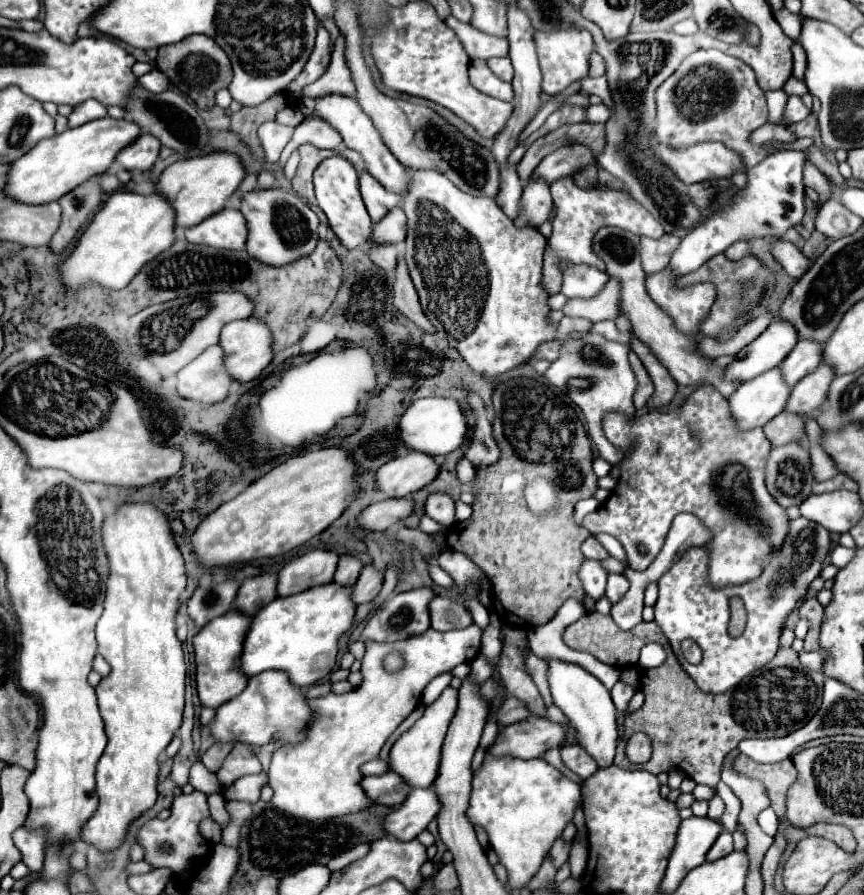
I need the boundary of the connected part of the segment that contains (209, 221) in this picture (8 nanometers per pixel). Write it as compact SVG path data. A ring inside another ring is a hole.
M223 208L217 214L205 218L201 224L187 228L185 232L187 242L213 246L219 250L241 250L245 248L245 238L249 228L245 226L245 218L239 210Z

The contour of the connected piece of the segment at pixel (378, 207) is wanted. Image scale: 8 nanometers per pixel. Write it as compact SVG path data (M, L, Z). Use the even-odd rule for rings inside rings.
M361 172L361 196L367 206L367 212L373 222L379 222L389 210L397 208L401 204L401 196L387 192L375 178L369 176L369 172Z

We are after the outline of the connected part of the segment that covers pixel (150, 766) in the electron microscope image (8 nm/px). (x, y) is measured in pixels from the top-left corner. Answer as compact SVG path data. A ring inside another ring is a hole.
M123 504L119 506L111 516L105 518L103 522L103 546L105 546L105 552L109 556L109 566L111 566L111 572L109 572L109 580L107 580L107 594L105 594L105 610L97 622L97 646L99 646L99 654L109 662L111 666L111 672L109 676L101 678L101 682L97 684L95 688L95 694L97 694L97 704L99 704L99 712L101 712L101 718L105 722L105 732L107 732L107 748L99 760L99 768L97 768L97 796L99 796L99 808L97 812L93 814L93 818L85 824L83 832L81 832L81 840L83 842L89 842L93 846L97 846L99 850L115 850L123 838L125 838L125 830L129 826L129 822L139 816L141 812L145 812L147 808L151 808L157 800L157 774L159 774L159 764L157 764L157 758L159 754L167 748L167 744L173 740L175 732L179 730L179 724L181 724L181 714L183 714L183 694L185 694L185 662L183 662L183 650L181 650L181 642L179 638L175 636L175 614L177 614L177 600L179 600L179 594L185 590L185 582L187 582L187 576L185 576L185 562L173 542L173 536L171 536L171 530L169 530L169 522L165 518L163 512L159 512L155 506L151 504Z

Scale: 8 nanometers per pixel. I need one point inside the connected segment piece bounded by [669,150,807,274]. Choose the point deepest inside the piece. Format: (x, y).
(773, 201)

